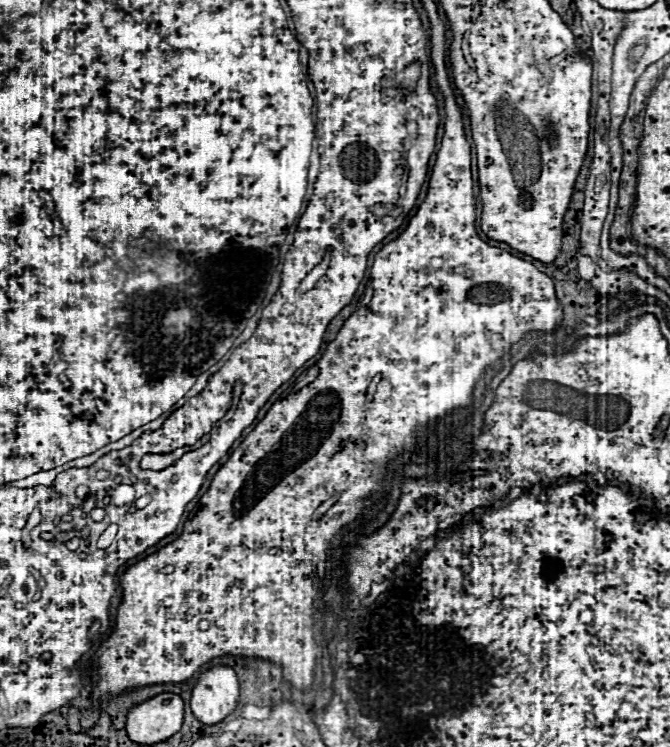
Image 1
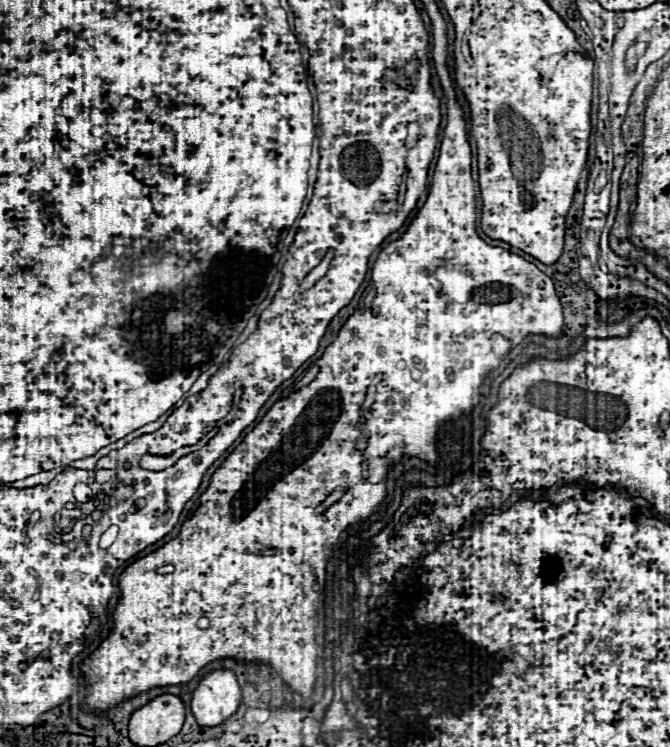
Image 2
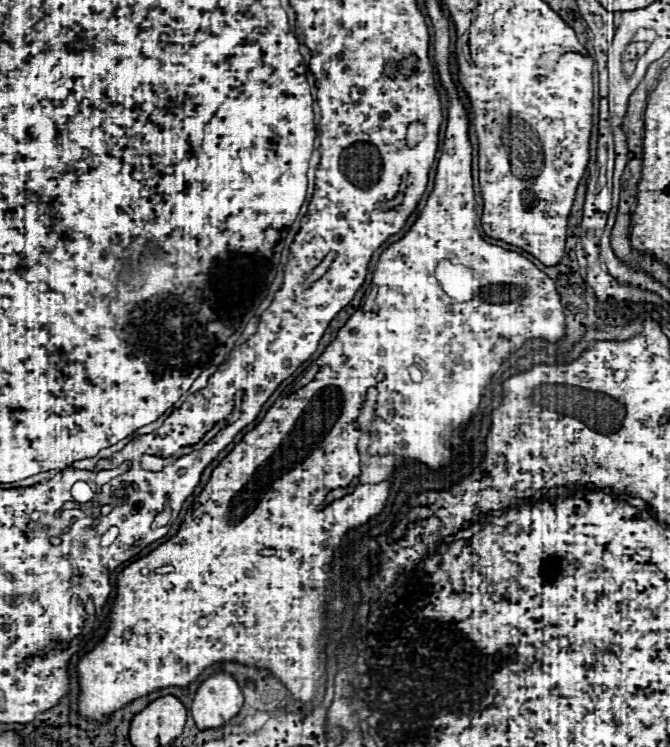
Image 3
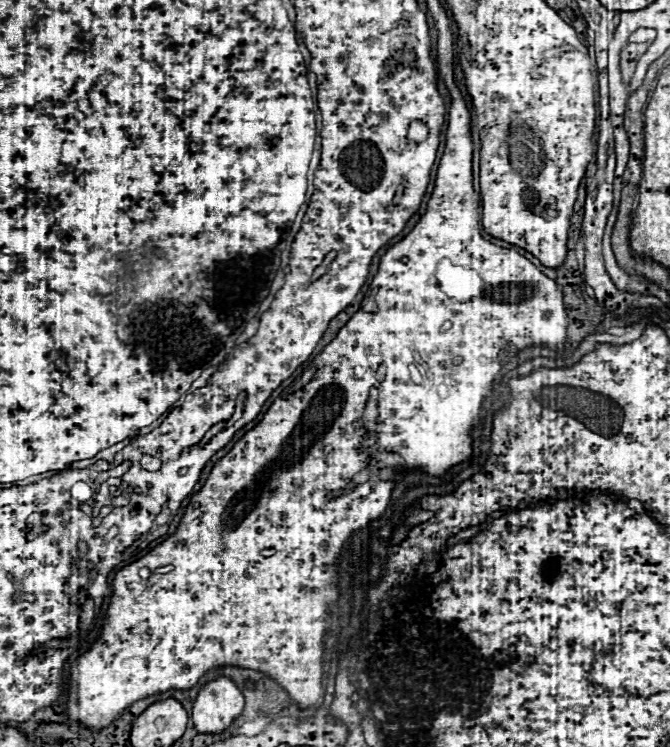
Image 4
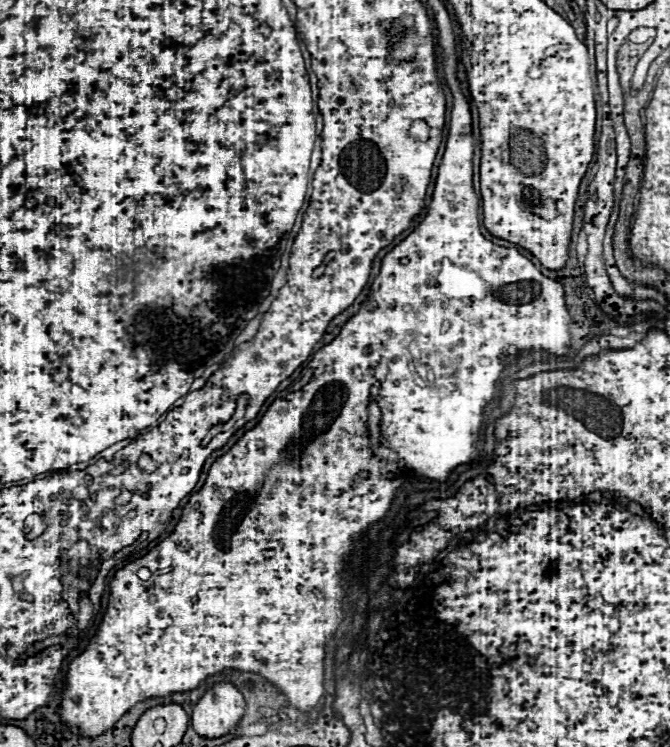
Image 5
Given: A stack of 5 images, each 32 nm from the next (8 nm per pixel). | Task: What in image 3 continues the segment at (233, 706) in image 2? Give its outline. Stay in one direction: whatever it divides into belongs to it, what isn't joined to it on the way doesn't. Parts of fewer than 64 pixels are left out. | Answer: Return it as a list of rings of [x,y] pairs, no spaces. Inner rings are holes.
[[[216,672],[198,686],[192,702],[192,716],[200,730],[220,728],[240,712],[242,702],[244,698],[234,676]]]

